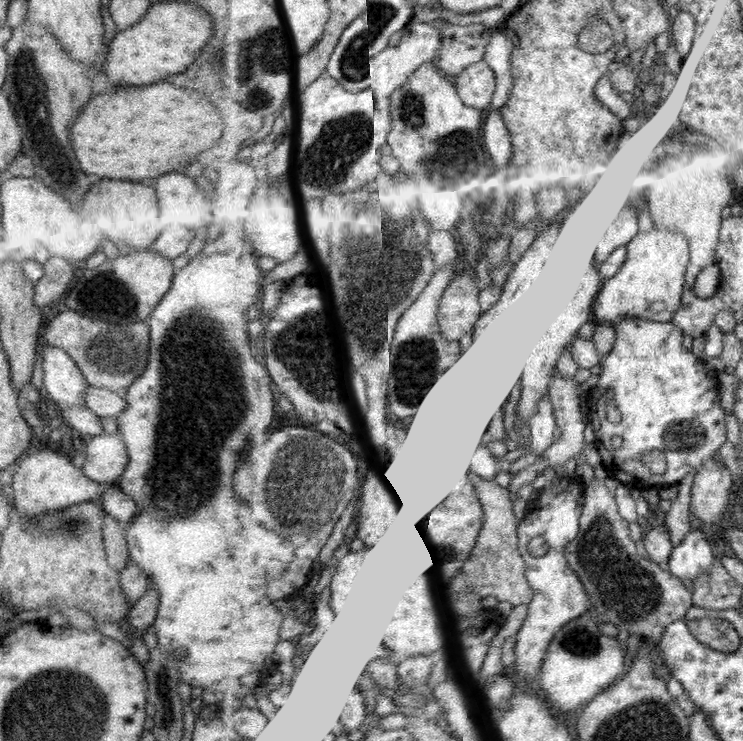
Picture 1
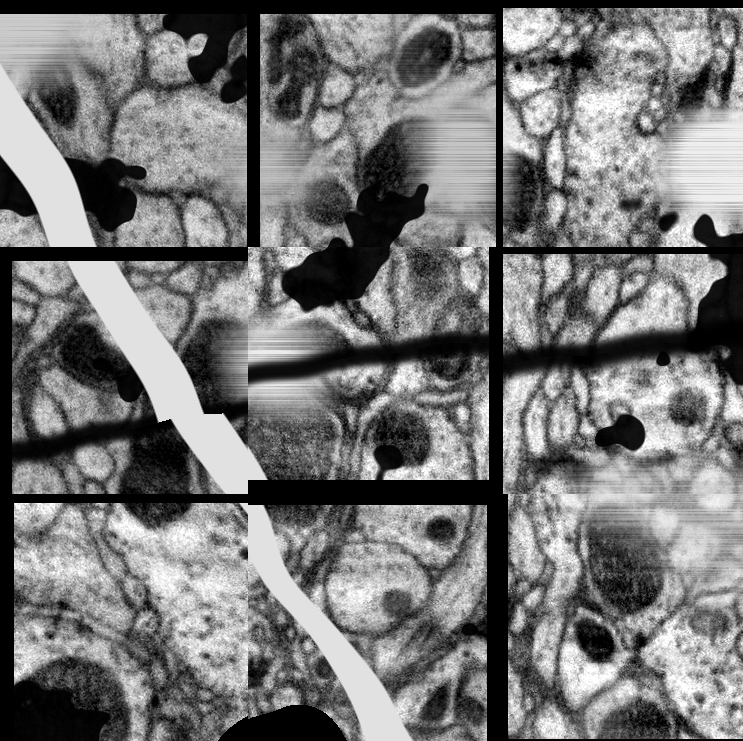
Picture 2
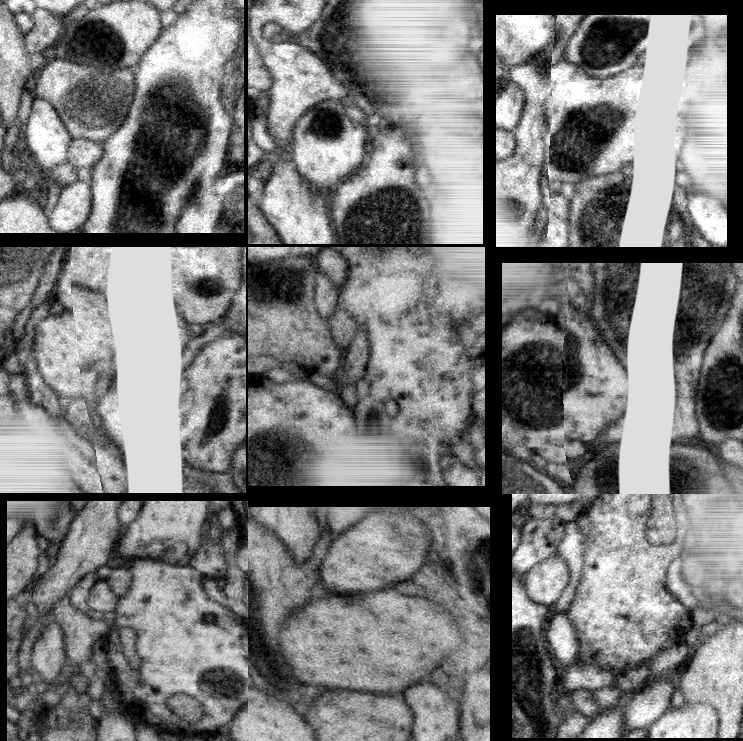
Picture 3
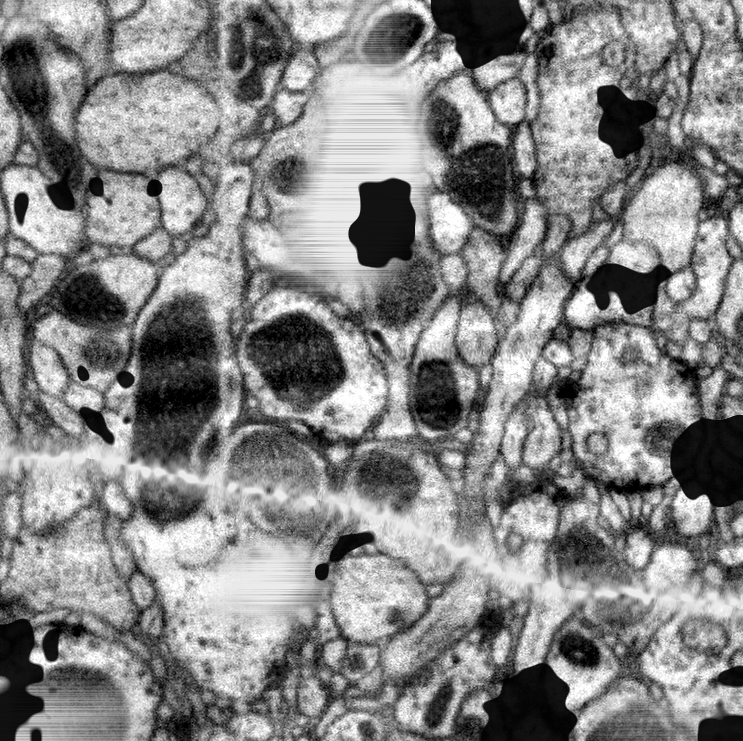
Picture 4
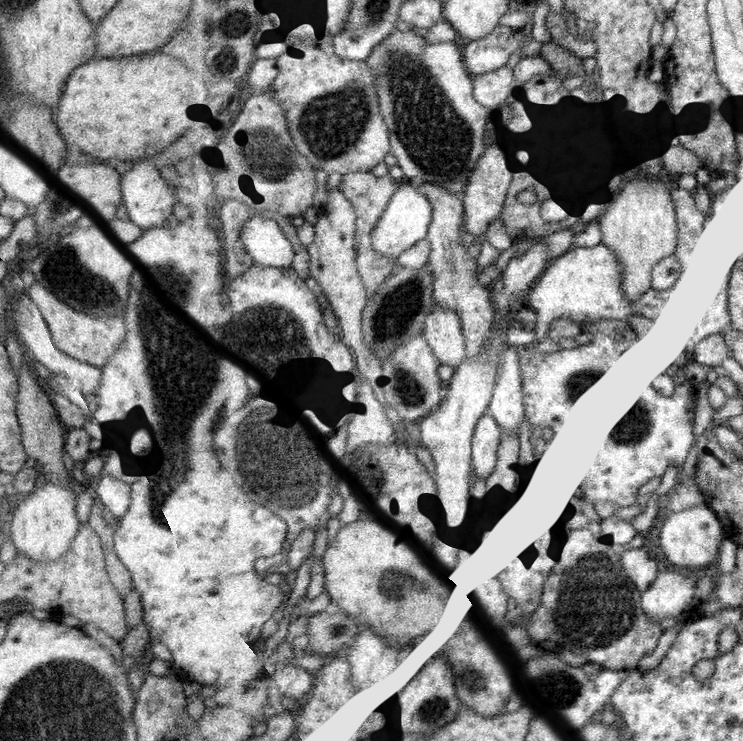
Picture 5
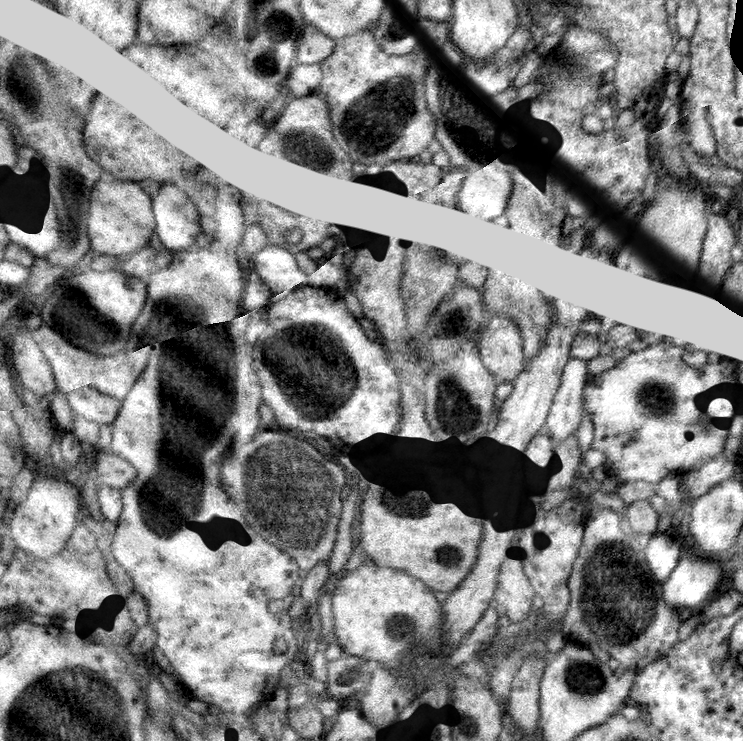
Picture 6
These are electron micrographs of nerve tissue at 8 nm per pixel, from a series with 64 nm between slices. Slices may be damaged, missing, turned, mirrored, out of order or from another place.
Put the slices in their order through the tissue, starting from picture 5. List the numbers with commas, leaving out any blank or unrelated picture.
5, 6, 2, 4, 1, 3

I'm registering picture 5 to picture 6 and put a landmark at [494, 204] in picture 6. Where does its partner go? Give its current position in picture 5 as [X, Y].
[419, 227]

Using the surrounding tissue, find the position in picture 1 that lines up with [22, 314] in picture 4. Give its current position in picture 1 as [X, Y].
[31, 316]

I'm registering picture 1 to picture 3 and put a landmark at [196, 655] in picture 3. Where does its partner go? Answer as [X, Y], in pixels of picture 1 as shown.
[664, 409]

